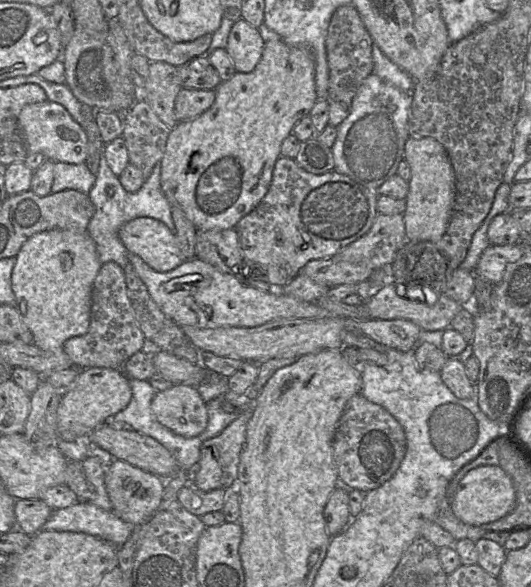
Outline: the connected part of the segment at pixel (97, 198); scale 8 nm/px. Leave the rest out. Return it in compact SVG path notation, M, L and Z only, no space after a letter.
M102 153L96 180L88 196L94 206L94 214L89 220L86 232L95 242L101 264L112 261L117 263L121 268L124 268L128 264L129 252L119 238L119 230L125 223L135 218L149 217L159 220L171 232L175 233L171 205L161 188L161 166L159 163L155 165L151 175L144 181L142 187L134 193L129 193L122 188L118 177L112 173Z

